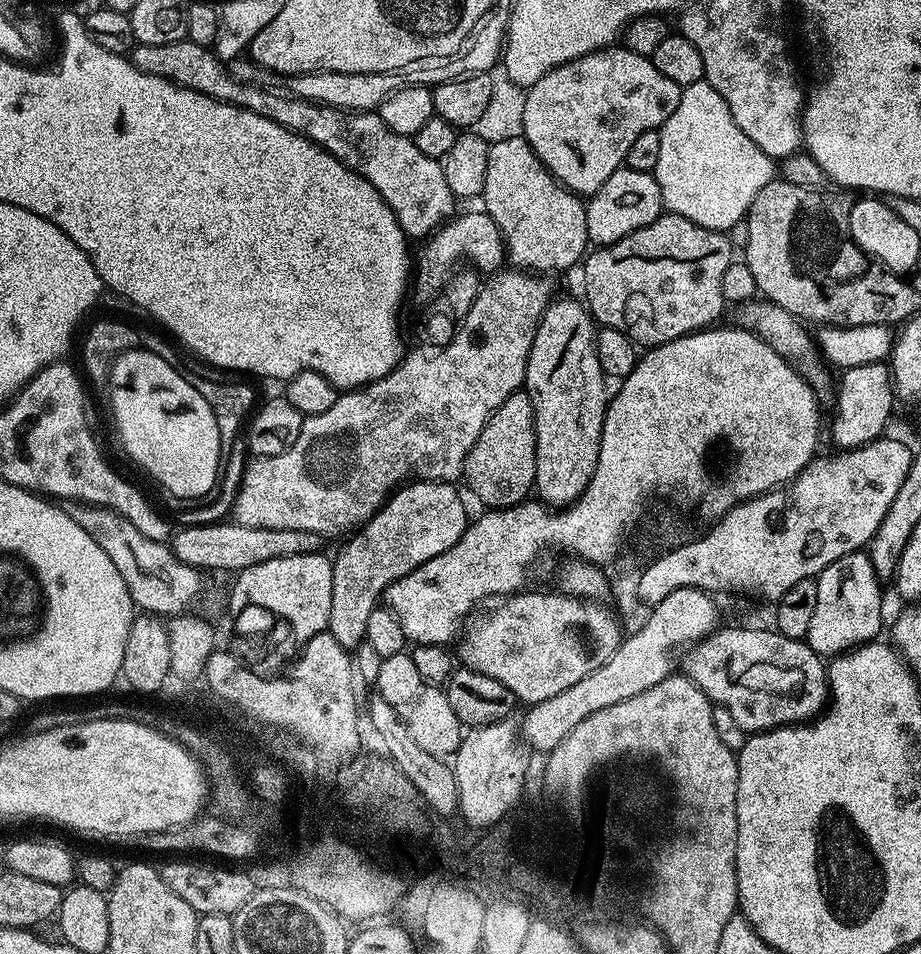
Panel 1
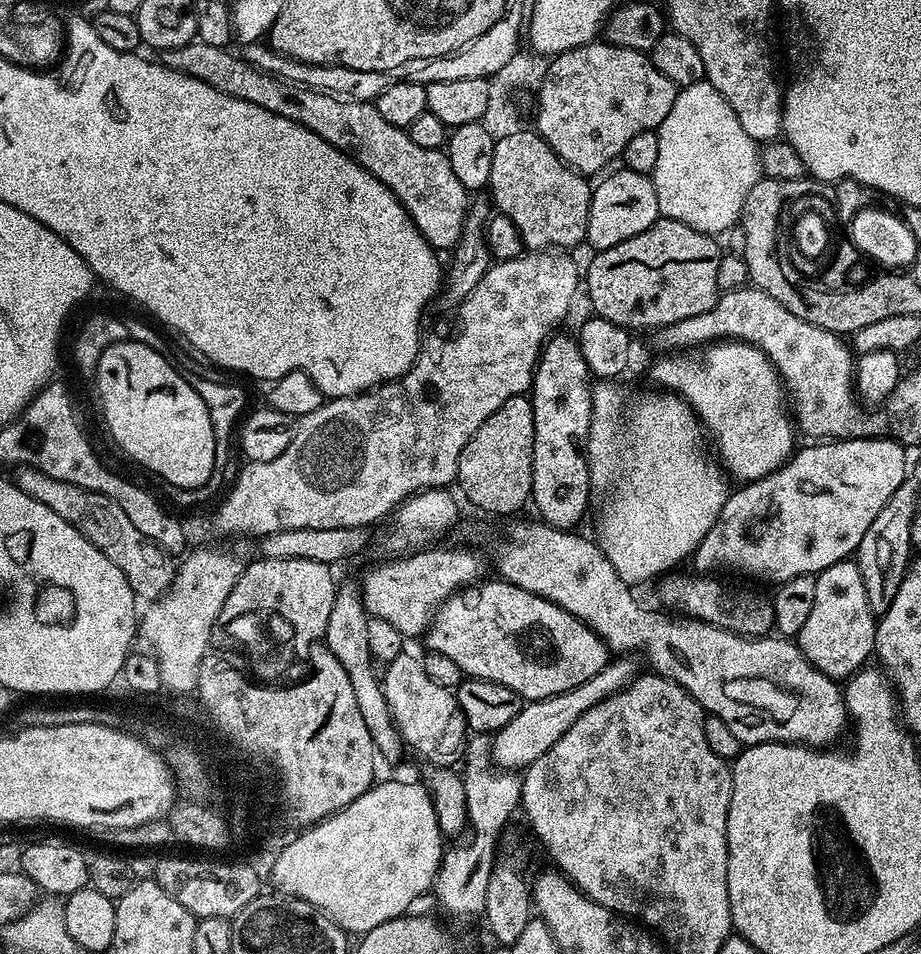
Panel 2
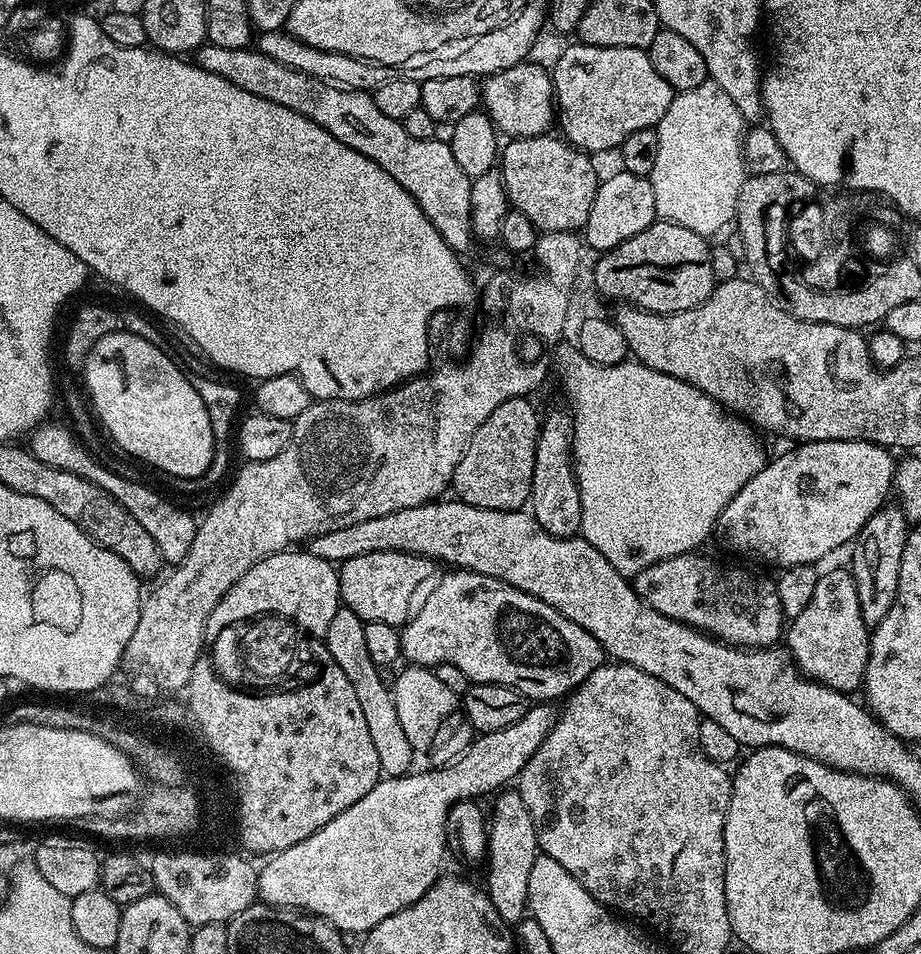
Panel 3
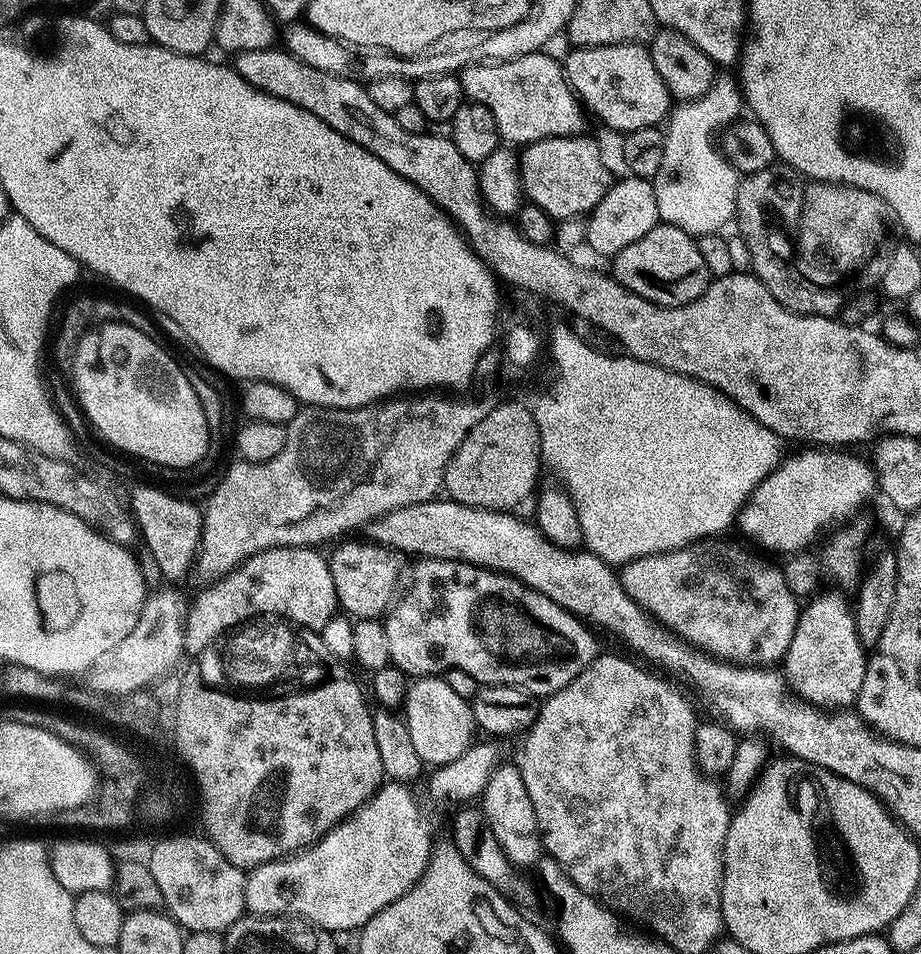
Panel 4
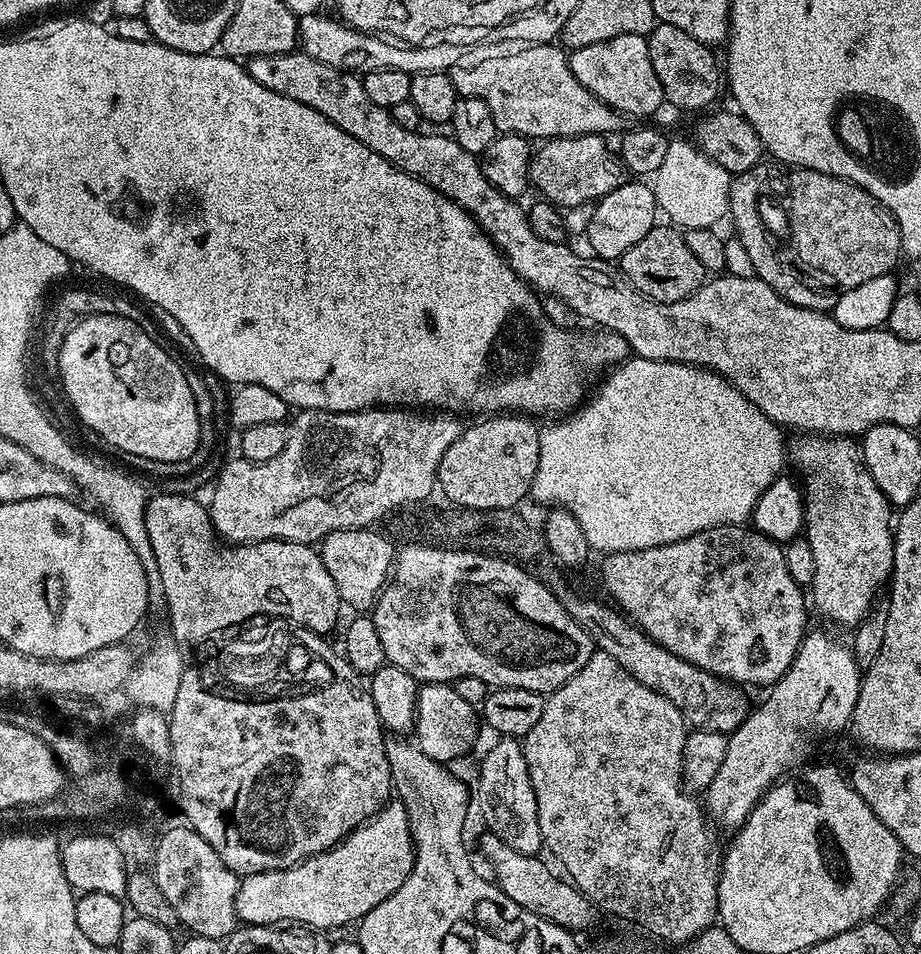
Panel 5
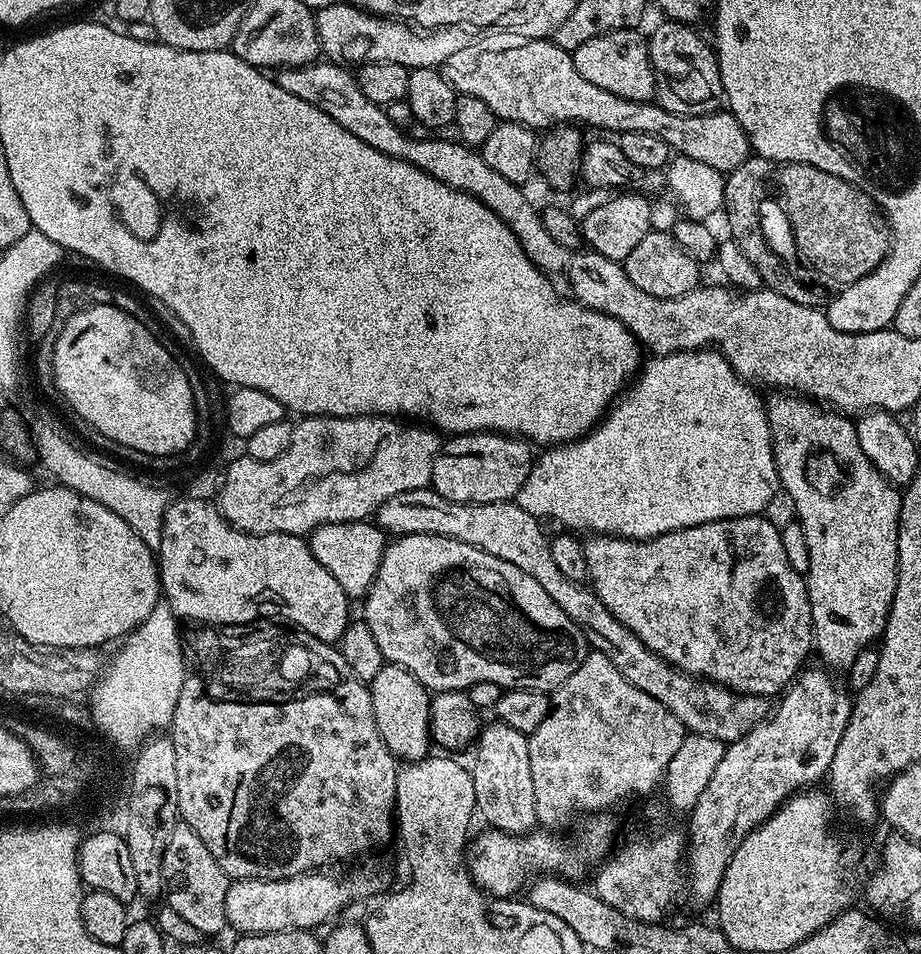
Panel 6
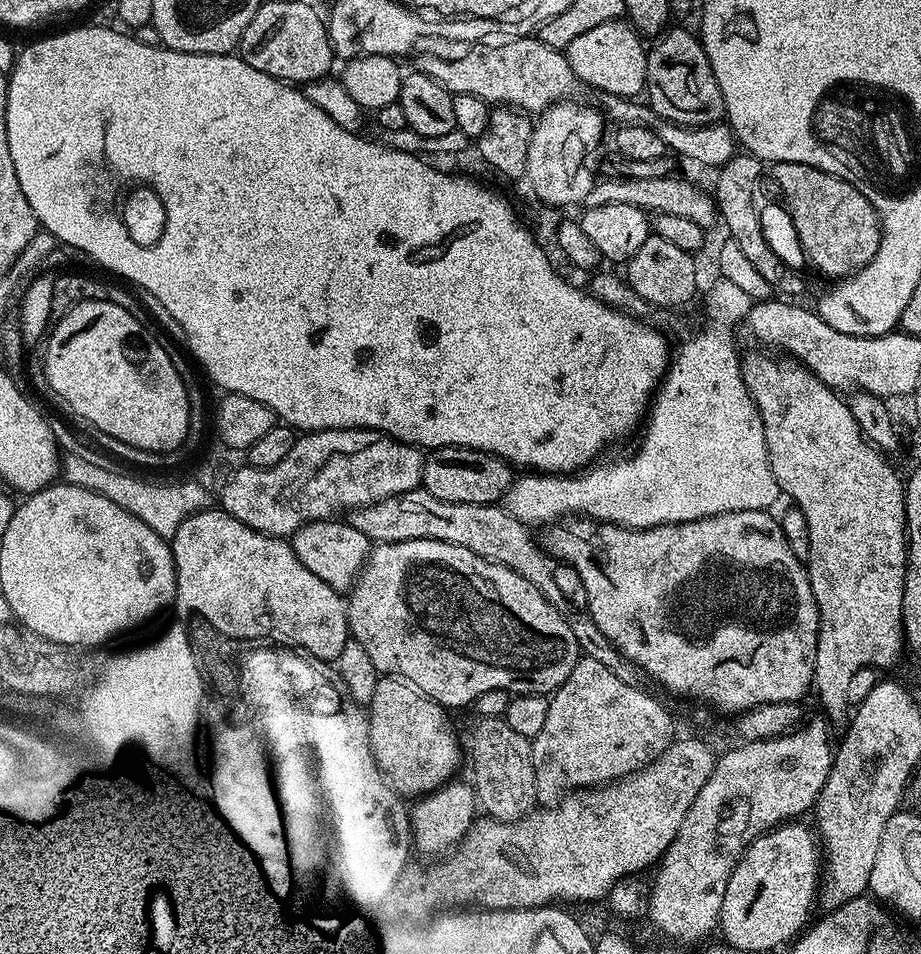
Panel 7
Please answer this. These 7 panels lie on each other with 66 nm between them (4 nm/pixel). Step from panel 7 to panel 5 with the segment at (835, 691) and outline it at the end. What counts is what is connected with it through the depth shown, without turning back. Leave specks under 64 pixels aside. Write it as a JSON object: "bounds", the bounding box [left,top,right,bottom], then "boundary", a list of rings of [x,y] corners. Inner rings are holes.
{"bounds":[790,434,894,630],"boundary":[[[804,434],[801,435],[799,439],[800,441],[798,441],[793,448],[791,445],[790,464],[793,464],[793,466],[804,475],[804,482],[802,481],[803,523],[806,525],[806,539],[810,542],[810,551],[814,554],[814,578],[810,585],[810,600],[814,608],[814,603],[816,603],[817,610],[820,611],[830,623],[841,624],[842,627],[848,628],[847,630],[852,630],[855,629],[856,625],[863,622],[869,612],[873,611],[875,604],[872,603],[876,600],[876,591],[878,591],[880,587],[883,589],[885,585],[889,583],[892,575],[892,563],[894,562],[894,546],[892,545],[894,535],[892,525],[894,520],[894,508],[882,494],[882,490],[878,490],[878,482],[874,482],[874,478],[870,478],[868,468],[861,457],[860,449],[851,439],[841,438],[839,436],[825,436],[823,434]]]}

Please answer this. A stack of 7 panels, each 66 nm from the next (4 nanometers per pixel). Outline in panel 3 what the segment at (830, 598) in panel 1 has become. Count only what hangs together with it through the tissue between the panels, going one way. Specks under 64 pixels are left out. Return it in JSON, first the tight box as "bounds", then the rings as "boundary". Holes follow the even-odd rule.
{"bounds":[786,567,870,694],"boundary":[[[847,567],[832,568],[821,575],[818,586],[814,586],[814,598],[810,598],[806,610],[791,617],[786,628],[786,640],[787,636],[786,647],[797,668],[809,680],[849,694],[863,685],[868,665],[870,625],[862,618],[856,583]]]}

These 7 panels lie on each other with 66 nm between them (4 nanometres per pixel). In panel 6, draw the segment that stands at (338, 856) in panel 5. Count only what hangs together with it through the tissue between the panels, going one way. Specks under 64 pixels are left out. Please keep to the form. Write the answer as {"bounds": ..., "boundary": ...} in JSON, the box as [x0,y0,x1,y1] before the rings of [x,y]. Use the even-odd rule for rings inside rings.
{"bounds":[226,868,385,936],"boundary":[[[372,868],[356,872],[340,881],[326,873],[317,870],[285,880],[232,880],[226,890],[227,927],[233,928],[236,934],[246,936],[257,936],[263,932],[316,930],[319,924],[338,915],[351,900],[385,891],[383,874]]]}

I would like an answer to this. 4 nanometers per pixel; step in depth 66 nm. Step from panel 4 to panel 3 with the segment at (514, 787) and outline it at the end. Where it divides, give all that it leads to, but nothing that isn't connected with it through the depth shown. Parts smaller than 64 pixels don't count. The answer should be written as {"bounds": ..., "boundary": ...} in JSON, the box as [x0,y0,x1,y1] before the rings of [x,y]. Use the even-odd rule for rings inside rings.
{"bounds":[486,790,538,924],"boundary":[[[504,790],[499,793],[499,796],[500,801],[497,802],[496,809],[490,812],[490,823],[487,825],[488,885],[486,885],[486,891],[494,910],[498,910],[504,922],[516,924],[525,917],[528,907],[526,886],[530,882],[530,869],[534,867],[538,845],[530,810],[526,810],[526,802],[522,802],[519,791]]]}

